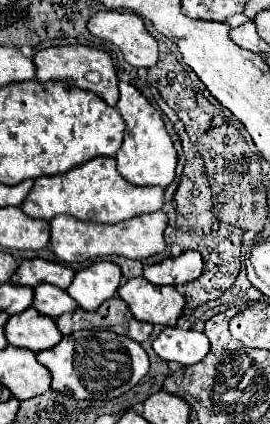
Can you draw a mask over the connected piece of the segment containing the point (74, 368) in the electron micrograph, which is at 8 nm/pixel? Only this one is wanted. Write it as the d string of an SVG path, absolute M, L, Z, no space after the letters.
M80 330L64 336L54 348L36 354L52 374L52 390L76 400L112 400L134 388L148 372L148 354L144 348L108 330Z

